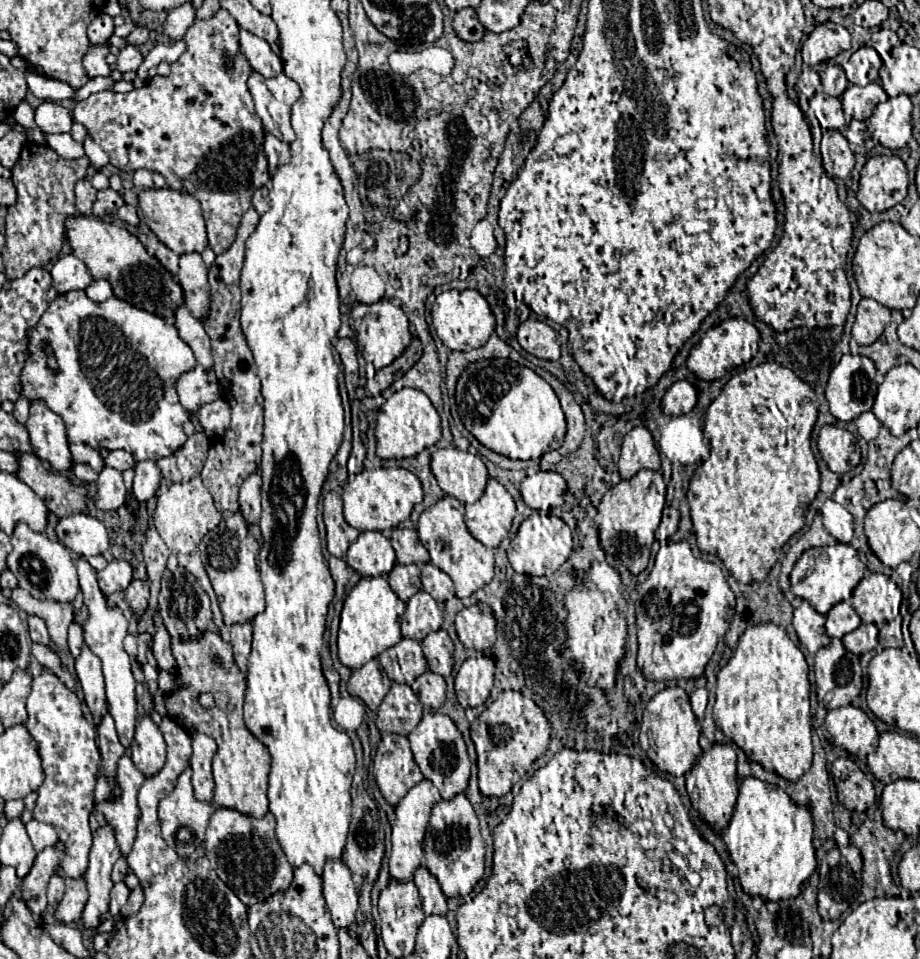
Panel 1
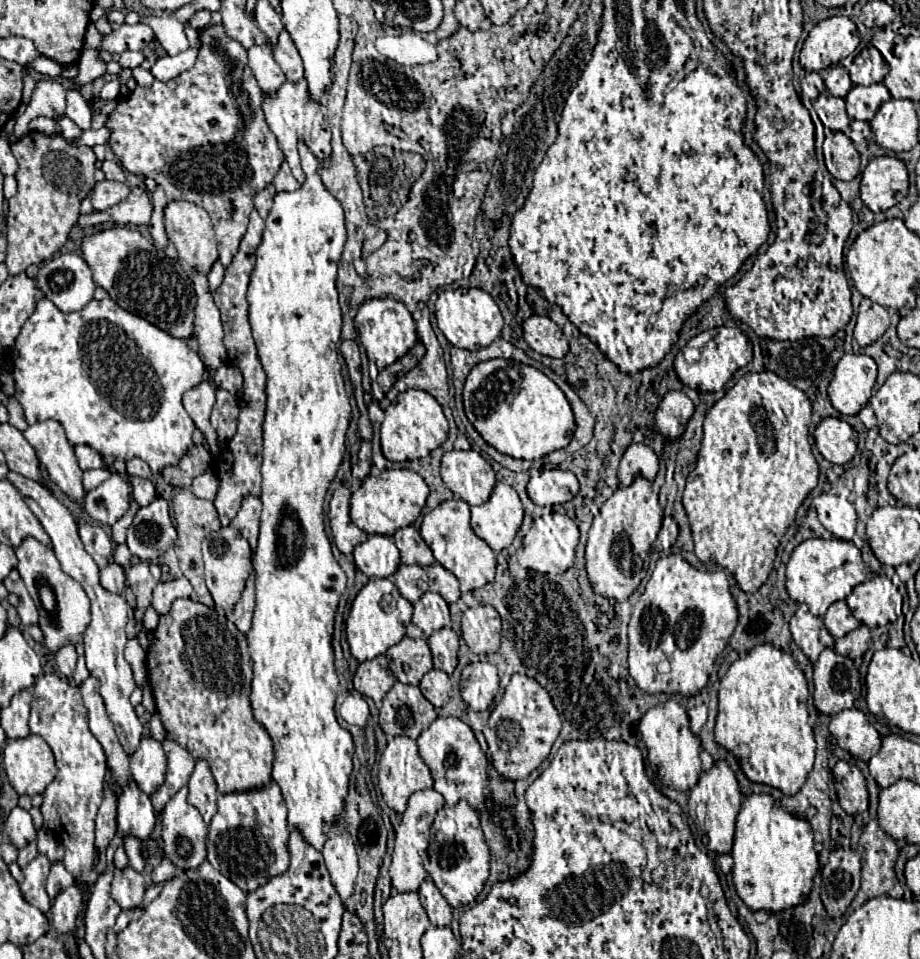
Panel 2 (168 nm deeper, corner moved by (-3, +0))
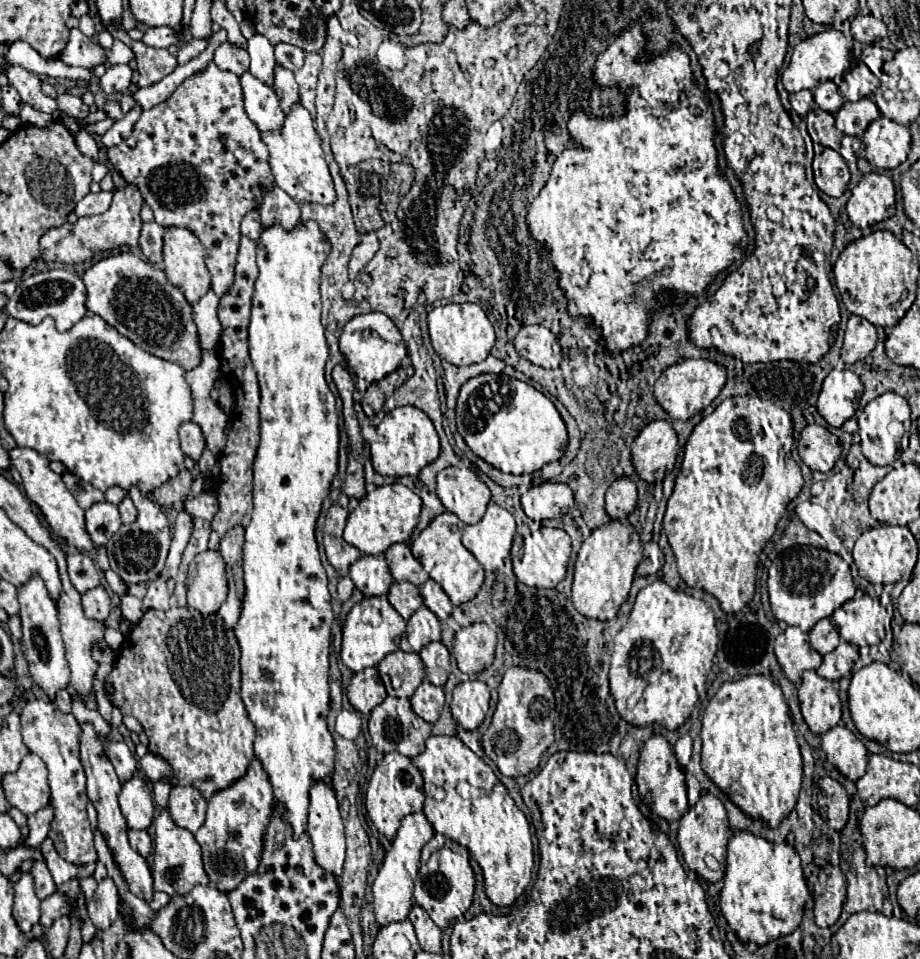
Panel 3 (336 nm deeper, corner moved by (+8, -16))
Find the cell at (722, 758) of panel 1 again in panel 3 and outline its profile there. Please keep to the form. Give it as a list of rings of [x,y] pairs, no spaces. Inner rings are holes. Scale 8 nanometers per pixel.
[[[704,792],[700,800],[688,808],[688,812],[680,818],[678,826],[678,844],[684,854],[684,862],[690,870],[694,870],[698,876],[702,876],[708,882],[716,882],[724,876],[726,868],[726,853],[730,836],[730,824],[724,804],[720,798]]]

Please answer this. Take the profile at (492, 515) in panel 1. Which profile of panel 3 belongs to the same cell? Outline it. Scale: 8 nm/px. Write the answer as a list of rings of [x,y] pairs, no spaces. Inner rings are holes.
[[[490,502],[480,522],[464,526],[462,544],[474,554],[474,558],[484,566],[484,570],[492,572],[500,568],[508,558],[514,532],[514,516],[498,504]]]

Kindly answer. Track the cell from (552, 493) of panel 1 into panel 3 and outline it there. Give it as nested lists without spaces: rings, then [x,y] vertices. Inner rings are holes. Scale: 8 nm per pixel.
[[[544,482],[522,494],[522,508],[532,520],[562,518],[574,508],[574,496],[568,484]]]

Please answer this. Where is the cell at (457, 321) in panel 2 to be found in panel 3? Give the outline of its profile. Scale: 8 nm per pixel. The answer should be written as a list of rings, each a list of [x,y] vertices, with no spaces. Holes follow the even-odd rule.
[[[446,304],[428,312],[428,328],[436,354],[454,366],[470,366],[486,360],[496,336],[494,326],[478,304]]]

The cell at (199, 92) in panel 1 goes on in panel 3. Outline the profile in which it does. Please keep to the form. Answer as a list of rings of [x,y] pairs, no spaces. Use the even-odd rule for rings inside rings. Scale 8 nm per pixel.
[[[210,62],[204,70],[186,78],[168,100],[144,110],[134,124],[132,134],[122,144],[108,148],[108,160],[128,184],[134,184],[140,190],[160,226],[184,226],[200,238],[206,250],[206,268],[212,274],[212,290],[222,296],[234,280],[240,220],[246,212],[256,210],[264,194],[274,188],[268,148],[264,148],[260,130],[244,112],[238,76],[228,70],[220,70],[214,62]]]

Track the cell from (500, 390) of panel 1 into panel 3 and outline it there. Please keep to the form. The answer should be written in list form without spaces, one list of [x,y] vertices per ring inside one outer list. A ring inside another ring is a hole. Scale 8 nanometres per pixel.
[[[480,374],[460,388],[456,404],[456,426],[460,436],[476,456],[508,474],[532,474],[544,464],[560,460],[568,446],[566,426],[556,406],[530,384],[520,382],[516,378],[508,378],[504,374]]]

